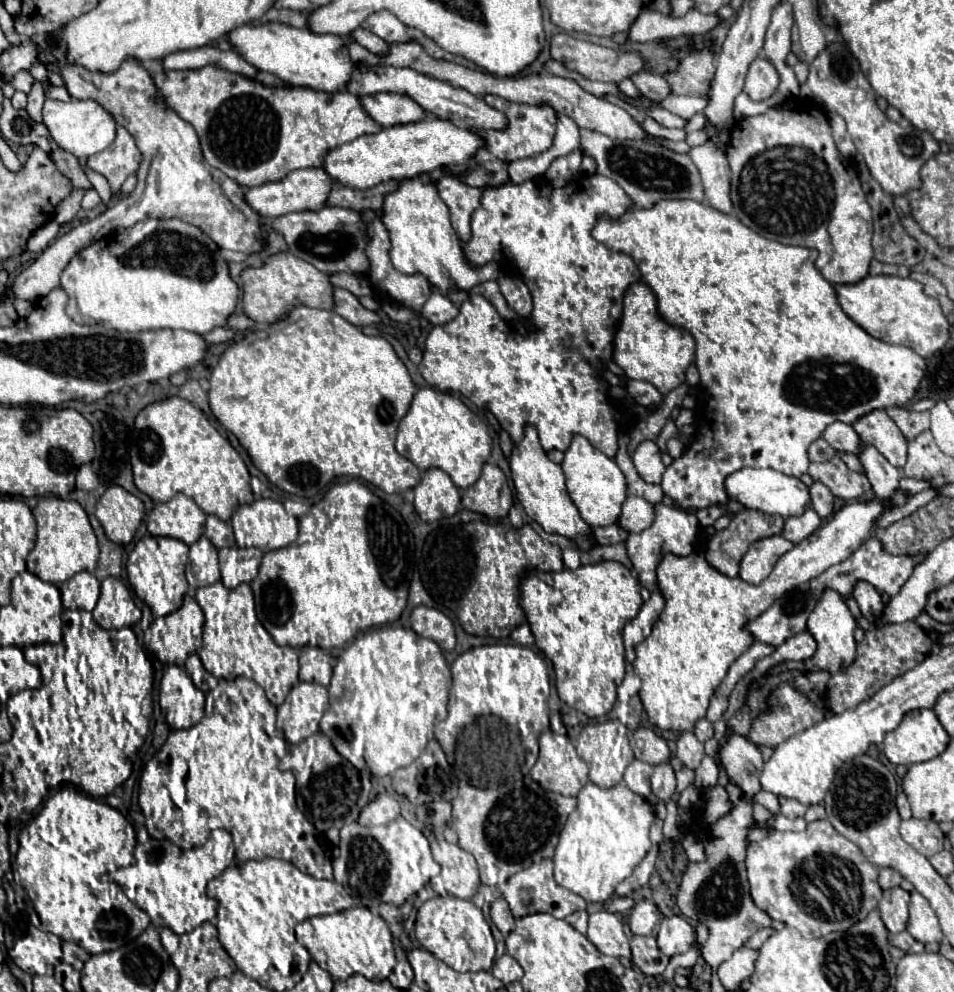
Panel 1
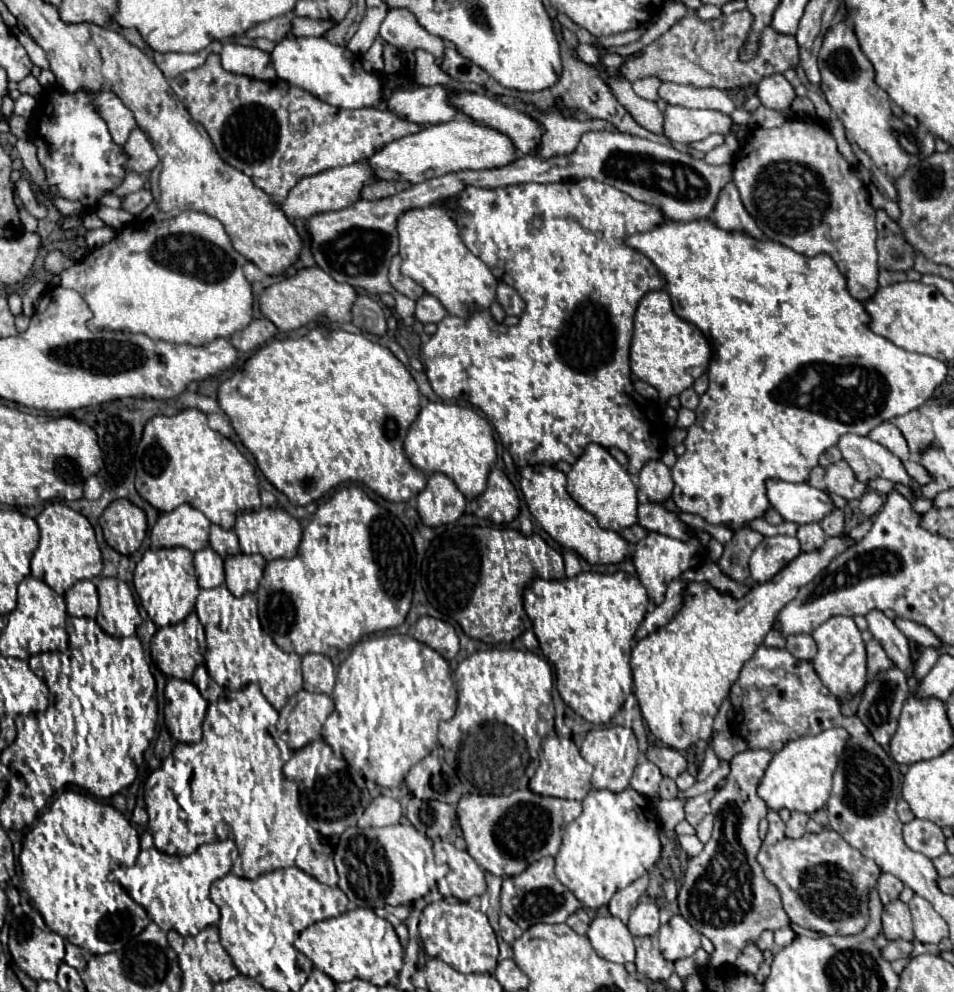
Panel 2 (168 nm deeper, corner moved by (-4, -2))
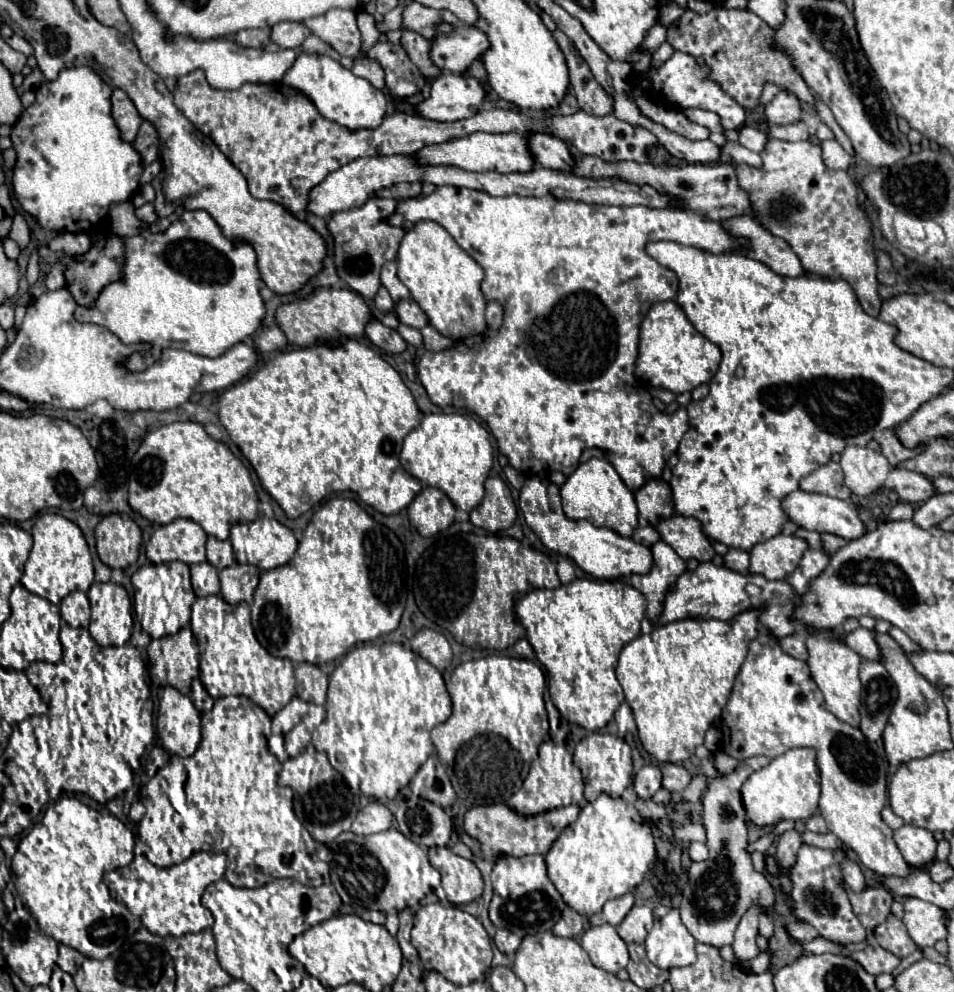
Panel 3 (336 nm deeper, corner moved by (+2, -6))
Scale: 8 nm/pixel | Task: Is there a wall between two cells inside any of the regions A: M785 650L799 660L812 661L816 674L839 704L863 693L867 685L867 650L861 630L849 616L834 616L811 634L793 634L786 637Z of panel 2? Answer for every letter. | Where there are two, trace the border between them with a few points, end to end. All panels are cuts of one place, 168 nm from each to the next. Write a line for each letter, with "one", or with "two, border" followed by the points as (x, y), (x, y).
A: two, border (811, 634), (816, 646), (816, 652), (812, 660)

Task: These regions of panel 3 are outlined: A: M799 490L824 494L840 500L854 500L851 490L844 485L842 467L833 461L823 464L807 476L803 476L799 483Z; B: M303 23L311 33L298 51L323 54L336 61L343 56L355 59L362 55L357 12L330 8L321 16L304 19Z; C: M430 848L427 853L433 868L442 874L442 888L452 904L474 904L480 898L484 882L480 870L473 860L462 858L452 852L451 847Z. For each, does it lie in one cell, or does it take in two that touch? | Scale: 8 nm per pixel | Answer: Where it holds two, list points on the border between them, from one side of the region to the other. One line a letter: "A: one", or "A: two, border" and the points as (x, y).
A: one
B: two, border (311, 33), (329, 43), (341, 56)
C: one

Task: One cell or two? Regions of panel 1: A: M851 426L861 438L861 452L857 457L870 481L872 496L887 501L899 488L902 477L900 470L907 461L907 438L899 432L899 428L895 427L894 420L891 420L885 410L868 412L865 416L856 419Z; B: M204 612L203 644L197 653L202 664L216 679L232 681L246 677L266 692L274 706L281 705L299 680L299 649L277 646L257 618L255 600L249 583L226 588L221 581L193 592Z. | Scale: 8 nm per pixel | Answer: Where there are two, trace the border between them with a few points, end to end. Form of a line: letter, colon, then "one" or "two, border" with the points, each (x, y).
A: two, border (861, 441), (865, 440), (871, 443), (899, 470)
B: one

